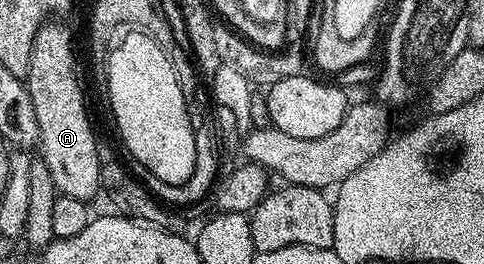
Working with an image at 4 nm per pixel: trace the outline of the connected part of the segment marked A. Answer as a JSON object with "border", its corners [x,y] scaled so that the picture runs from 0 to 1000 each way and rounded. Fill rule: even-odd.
{"border":[[[124,76],[93,80],[79,106],[62,189],[54,322],[66,367],[70,424],[79,439],[79,583],[101,640],[118,723],[153,742],[153,758],[190,758],[211,720],[202,527],[182,451],[182,402],[174,390],[174,341],[165,330],[165,280],[157,269],[149,129]]]}

